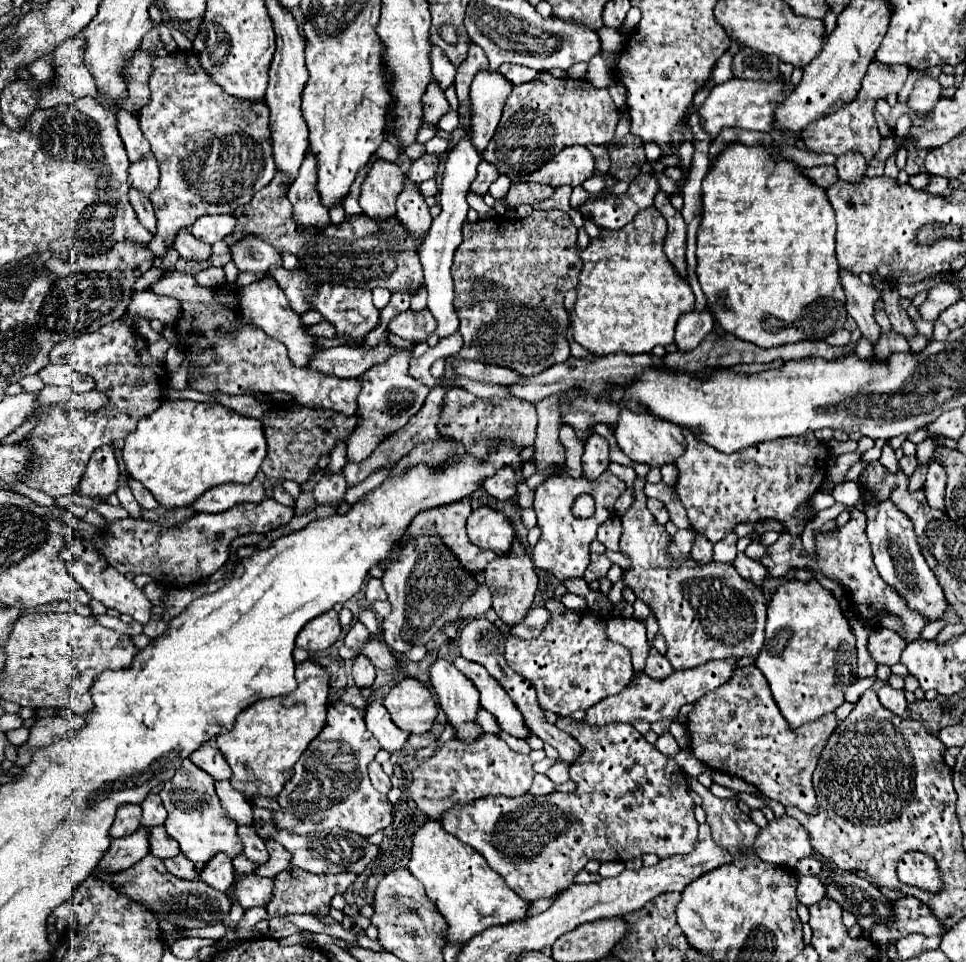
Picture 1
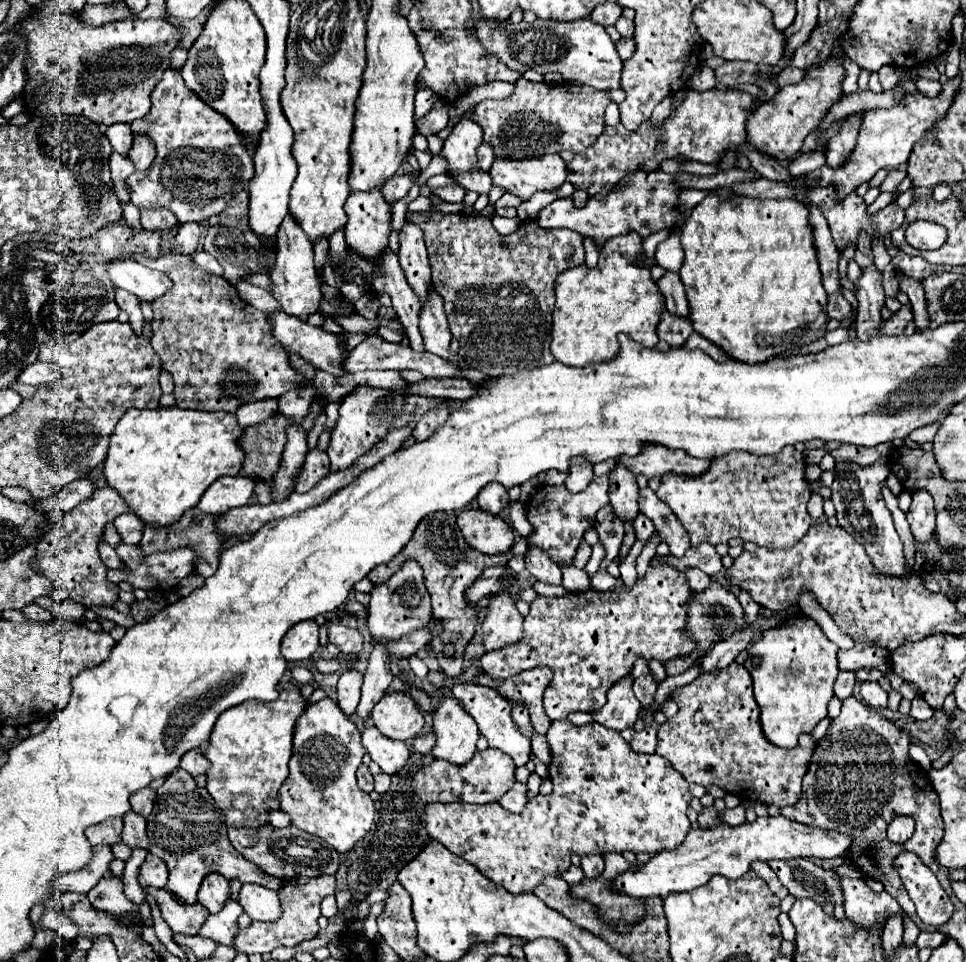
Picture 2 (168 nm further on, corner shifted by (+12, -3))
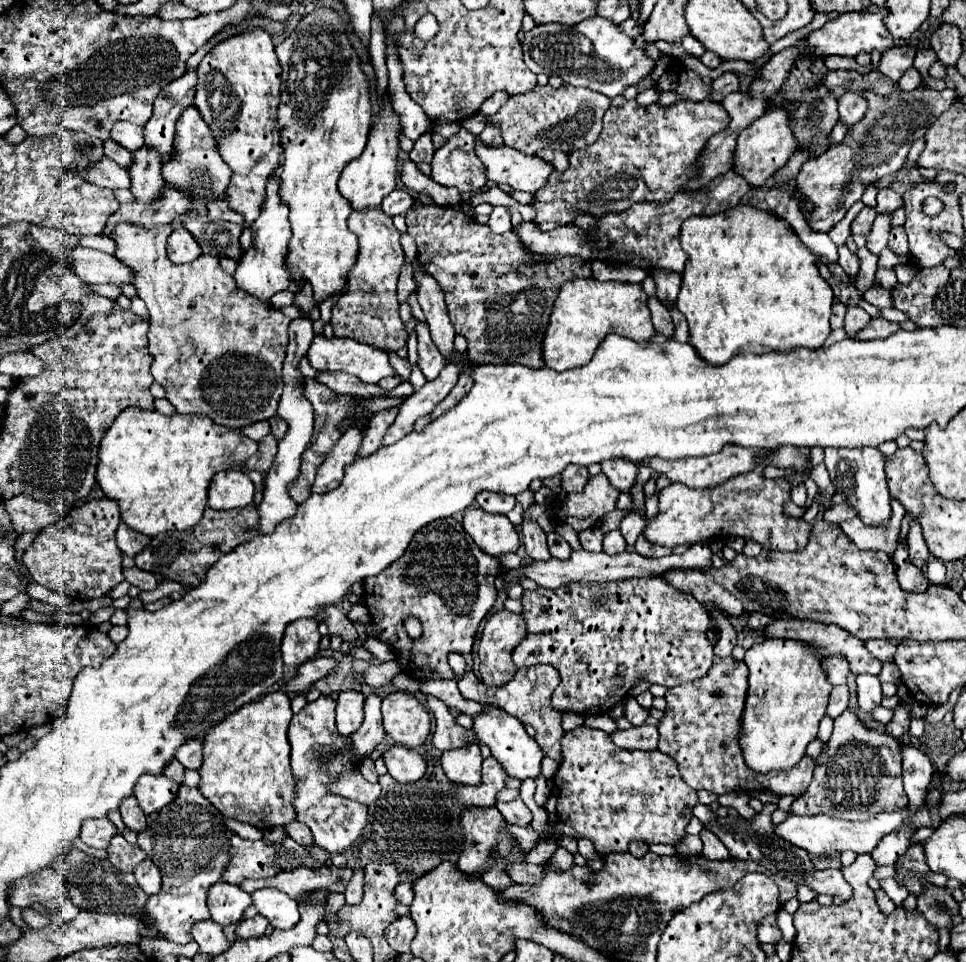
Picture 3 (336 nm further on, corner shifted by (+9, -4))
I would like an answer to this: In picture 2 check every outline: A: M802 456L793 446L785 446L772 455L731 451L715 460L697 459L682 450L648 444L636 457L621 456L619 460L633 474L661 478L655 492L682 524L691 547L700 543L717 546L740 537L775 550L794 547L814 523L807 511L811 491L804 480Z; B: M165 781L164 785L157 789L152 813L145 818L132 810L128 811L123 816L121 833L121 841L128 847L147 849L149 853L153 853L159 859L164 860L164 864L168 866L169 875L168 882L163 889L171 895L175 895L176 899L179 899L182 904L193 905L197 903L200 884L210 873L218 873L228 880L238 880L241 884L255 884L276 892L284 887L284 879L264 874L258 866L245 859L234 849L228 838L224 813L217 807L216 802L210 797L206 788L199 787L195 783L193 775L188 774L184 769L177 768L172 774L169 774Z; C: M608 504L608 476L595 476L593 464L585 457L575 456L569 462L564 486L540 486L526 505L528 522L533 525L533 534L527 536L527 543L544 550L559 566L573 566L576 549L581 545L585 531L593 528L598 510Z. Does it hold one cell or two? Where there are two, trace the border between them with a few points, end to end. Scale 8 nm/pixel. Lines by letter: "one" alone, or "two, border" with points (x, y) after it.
A: two, border (712, 459), (709, 467), (699, 475), (688, 476), (667, 473), (661, 478)
B: two, border (146, 818), (146, 834), (149, 840), (147, 850)
C: two, border (594, 475), (587, 487), (579, 492), (574, 493), (564, 486)

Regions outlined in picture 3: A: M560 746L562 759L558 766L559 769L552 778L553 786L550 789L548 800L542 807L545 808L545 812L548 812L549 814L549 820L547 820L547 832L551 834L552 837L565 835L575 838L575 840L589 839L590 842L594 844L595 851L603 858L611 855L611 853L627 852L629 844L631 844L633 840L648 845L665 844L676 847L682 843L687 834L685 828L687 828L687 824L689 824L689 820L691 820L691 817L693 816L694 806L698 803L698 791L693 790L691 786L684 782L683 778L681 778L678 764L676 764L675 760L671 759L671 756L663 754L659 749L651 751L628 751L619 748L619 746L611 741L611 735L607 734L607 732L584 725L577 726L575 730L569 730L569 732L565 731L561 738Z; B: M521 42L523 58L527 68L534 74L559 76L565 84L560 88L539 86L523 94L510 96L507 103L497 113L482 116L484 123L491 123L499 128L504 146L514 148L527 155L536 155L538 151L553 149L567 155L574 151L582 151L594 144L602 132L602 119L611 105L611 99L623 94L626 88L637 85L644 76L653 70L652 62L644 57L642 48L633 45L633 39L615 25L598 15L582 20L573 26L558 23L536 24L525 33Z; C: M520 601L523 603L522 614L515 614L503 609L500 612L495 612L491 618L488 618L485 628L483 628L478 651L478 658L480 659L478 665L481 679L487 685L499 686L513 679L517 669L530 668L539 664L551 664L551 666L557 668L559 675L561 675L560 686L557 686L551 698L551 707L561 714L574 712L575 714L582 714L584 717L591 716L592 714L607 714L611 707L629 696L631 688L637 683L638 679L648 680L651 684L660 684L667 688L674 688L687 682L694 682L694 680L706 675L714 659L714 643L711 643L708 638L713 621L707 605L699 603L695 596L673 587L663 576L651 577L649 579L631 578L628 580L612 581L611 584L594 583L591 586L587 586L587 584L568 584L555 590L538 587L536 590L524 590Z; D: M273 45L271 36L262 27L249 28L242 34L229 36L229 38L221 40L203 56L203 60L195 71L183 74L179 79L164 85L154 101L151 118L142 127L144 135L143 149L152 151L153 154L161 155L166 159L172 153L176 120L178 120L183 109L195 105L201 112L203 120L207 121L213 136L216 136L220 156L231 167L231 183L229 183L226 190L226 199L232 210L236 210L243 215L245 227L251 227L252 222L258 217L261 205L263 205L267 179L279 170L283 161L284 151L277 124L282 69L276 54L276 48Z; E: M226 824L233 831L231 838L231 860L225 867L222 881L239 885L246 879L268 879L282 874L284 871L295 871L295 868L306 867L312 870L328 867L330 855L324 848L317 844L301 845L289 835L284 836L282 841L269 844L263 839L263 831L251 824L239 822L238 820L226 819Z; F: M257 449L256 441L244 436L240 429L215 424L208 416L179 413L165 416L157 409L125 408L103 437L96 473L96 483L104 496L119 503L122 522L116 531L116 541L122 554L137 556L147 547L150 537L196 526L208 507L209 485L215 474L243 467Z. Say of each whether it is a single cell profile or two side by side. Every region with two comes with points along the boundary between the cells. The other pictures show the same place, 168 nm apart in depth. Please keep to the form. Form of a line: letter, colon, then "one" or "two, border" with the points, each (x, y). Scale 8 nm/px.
A: one
B: two, border (565, 84), (587, 87), (606, 95), (610, 99)
C: two, border (519, 615), (526, 624), (526, 635), (511, 652), (511, 659), (518, 668)
D: two, border (195, 70), (194, 87), (194, 104)
E: two, border (234, 834), (236, 833), (251, 840), (262, 839)
F: two, border (122, 522), (124, 521), (131, 528), (141, 531), (149, 537)

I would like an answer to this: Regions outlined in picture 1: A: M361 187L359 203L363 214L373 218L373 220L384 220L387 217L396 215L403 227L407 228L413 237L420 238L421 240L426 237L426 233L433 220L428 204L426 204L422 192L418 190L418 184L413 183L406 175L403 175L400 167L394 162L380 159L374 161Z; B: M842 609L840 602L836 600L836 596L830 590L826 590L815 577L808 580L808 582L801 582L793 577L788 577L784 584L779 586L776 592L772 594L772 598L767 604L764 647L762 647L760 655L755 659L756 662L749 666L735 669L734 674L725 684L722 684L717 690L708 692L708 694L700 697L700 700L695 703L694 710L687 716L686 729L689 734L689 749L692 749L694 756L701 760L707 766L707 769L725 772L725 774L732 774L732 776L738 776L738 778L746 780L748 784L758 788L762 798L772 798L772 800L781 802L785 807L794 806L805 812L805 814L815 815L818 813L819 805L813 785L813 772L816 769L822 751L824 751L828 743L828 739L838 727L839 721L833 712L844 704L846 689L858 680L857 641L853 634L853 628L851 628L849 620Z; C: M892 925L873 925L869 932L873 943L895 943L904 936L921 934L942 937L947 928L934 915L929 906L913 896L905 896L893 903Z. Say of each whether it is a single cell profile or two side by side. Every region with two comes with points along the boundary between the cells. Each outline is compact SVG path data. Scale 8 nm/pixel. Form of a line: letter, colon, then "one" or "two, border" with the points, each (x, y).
A: two, border (403, 175), (401, 178), (401, 189), (395, 198), (395, 214)
B: two, border (755, 663), (780, 714), (791, 727), (802, 726), (832, 713)
C: one

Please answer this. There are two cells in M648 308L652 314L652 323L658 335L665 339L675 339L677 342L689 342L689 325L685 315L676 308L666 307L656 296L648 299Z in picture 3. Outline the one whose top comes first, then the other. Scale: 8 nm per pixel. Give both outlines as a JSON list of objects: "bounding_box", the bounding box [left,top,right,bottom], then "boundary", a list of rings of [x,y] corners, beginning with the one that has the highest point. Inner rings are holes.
[{"bounding_box":[648,296,675,339],"boundary":[[[650,296],[648,299],[648,308],[652,314],[652,323],[656,333],[662,335],[665,339],[672,339],[675,327],[668,307],[663,305],[656,296]]]},{"bounding_box":[668,305,689,342],"boundary":[[[672,305],[672,307],[668,307],[670,316],[672,318],[672,322],[675,327],[675,333],[672,336],[672,339],[677,340],[677,342],[689,342],[689,325],[687,323],[687,319],[685,319],[685,315],[676,308],[676,305]]]}]

